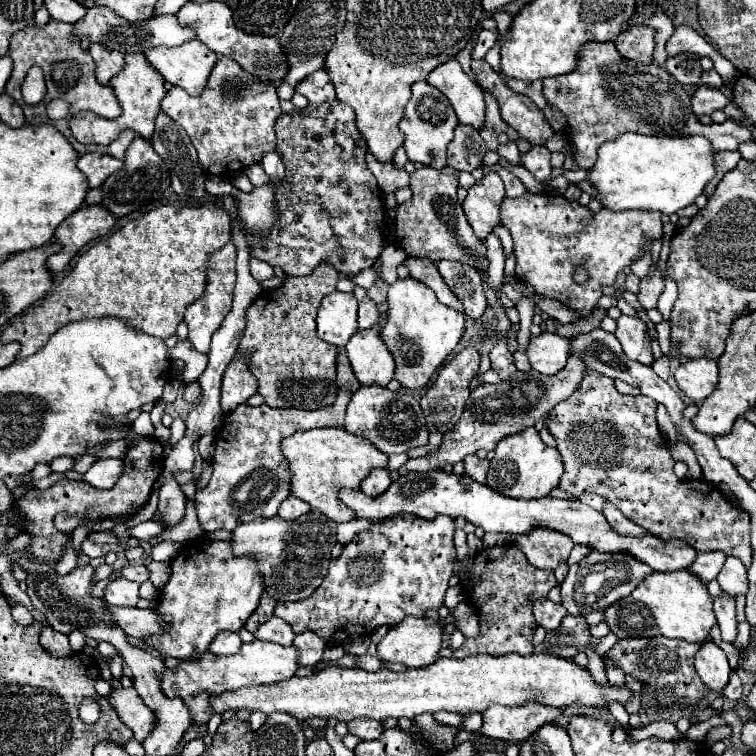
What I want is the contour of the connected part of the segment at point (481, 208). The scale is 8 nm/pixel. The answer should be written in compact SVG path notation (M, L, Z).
M496 172L486 174L468 190L462 206L470 226L480 240L486 240L492 228L500 224L500 202L504 200L504 196L504 182Z

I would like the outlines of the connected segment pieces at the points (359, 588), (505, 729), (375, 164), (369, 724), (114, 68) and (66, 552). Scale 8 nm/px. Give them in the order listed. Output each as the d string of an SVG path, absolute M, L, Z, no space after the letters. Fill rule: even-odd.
M394 516L386 522L380 522L380 524L374 524L370 530L362 530L358 532L348 544L344 544L342 552L338 558L334 558L330 562L330 568L328 568L328 574L324 578L324 582L314 590L314 594L302 602L278 602L276 608L274 608L274 616L286 620L292 630L296 634L300 632L316 632L326 644L342 644L346 642L348 638L358 638L358 636L364 636L364 634L370 634L372 630L380 628L380 626L394 626L398 624L404 616L424 616L426 610L430 608L440 608L444 604L444 594L448 590L448 580L450 576L454 574L454 560L456 560L456 550L454 550L454 532L456 532L456 526L454 526L454 520L450 520L450 516L436 516L434 520L418 520L418 516Z
M490 704L482 712L482 728L478 732L486 738L524 742L544 722L556 722L560 716L562 714L558 708L550 708L542 704L526 704L520 708Z
M370 152L366 154L366 162L368 162L368 168L370 172L376 176L378 180L378 186L384 194L388 192L396 192L398 188L404 188L408 186L408 172L402 170L402 168L396 168L392 162L390 164L380 164L378 160L374 160L374 156L370 156Z
M350 720L348 724L348 732L362 738L362 740L374 740L382 734L384 730L384 722L380 720Z
M92 44L90 54L92 54L94 62L96 62L96 78L104 86L124 66L124 56L120 52L110 52L108 48L102 48L102 44Z
M71 545L64 547L62 557L55 566L56 572L62 576L70 573L77 566L77 560L75 549Z

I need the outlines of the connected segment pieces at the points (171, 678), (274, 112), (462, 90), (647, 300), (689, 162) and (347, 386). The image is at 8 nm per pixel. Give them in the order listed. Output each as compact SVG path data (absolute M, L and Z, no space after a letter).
M254 640L254 642L242 644L238 654L232 654L232 656L210 656L206 652L206 654L200 654L198 660L180 662L174 670L166 668L160 678L160 688L166 696L184 700L190 712L192 726L206 726L210 716L214 714L208 702L210 696L220 696L224 690L234 692L242 686L282 682L282 680L292 678L296 670L298 670L298 650L294 646L284 648L274 642Z
M228 56L218 60L200 96L188 96L176 86L168 90L162 100L162 112L186 130L198 150L202 170L216 176L240 172L260 162L266 152L272 152L276 148L274 122L282 114L274 84L258 84L234 60L228 60Z
M450 60L436 70L430 72L428 84L436 86L444 96L448 96L450 104L456 110L460 124L474 126L482 130L486 124L486 104L482 90L474 84L470 76L462 70L458 60Z
M648 276L640 282L640 294L638 294L638 300L642 304L642 308L650 310L650 308L656 308L656 302L664 290L664 284L650 284L648 280L654 278L654 276Z
M626 132L598 148L598 160L588 174L604 208L618 210L658 210L674 214L694 204L704 186L714 178L714 152L704 136L660 138Z
M344 348L338 350L338 366L336 366L336 384L340 390L350 390L356 392L360 388L358 378L352 372L352 366L348 362L348 356L344 352Z

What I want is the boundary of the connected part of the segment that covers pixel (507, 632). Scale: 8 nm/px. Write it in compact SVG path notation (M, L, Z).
M514 544L486 548L474 556L474 568L470 578L464 582L468 598L480 616L480 636L466 638L466 642L454 650L456 658L468 658L478 654L504 656L510 652L532 654L532 634L536 630L536 620L532 614L532 604L540 598L546 598L548 592L556 586L552 572L538 570L532 564L526 564L526 556Z

